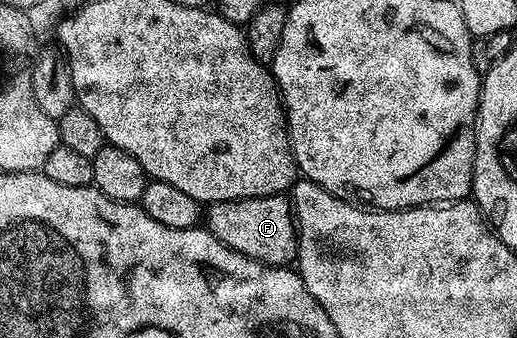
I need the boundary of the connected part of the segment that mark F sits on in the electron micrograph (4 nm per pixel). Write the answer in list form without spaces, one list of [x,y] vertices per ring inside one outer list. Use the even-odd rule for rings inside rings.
[[[268,195],[267,197],[255,197],[254,199],[232,199],[231,201],[219,201],[218,203],[208,204],[207,207],[207,230],[212,233],[219,241],[223,241],[223,245],[227,245],[231,249],[235,249],[239,253],[243,253],[247,257],[251,257],[260,263],[266,263],[268,267],[289,267],[297,257],[297,224],[293,214],[292,202],[285,195]]]

